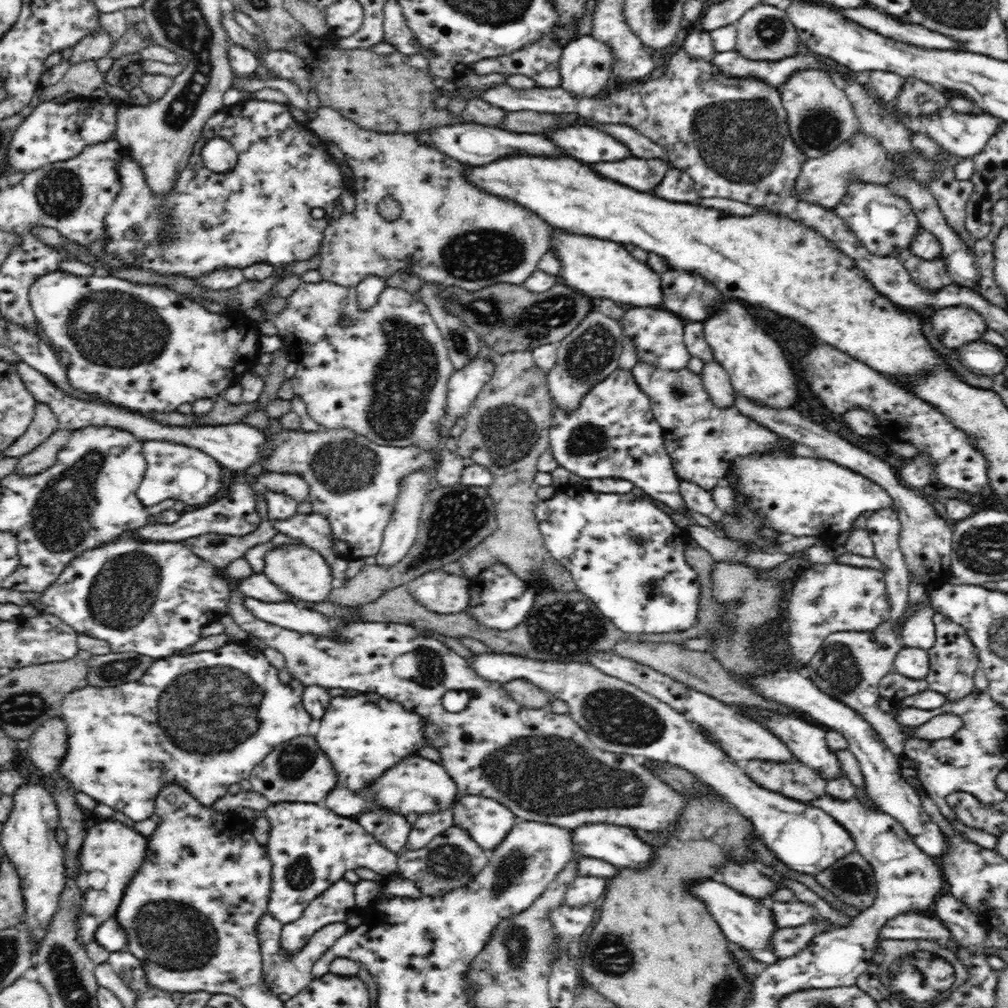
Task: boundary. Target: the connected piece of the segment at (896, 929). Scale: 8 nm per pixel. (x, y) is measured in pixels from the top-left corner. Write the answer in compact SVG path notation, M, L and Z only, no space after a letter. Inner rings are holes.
M907 913L888 920L880 932L881 939L928 940L946 942L953 937L940 919Z

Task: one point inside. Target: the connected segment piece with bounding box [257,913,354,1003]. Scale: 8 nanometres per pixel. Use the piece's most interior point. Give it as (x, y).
(285, 975)

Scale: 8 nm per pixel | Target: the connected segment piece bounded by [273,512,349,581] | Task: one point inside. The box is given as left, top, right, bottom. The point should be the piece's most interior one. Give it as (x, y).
(312, 529)

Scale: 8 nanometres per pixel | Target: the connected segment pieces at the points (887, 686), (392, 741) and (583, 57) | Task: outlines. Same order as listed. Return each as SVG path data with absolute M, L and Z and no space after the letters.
M895 671L884 676L883 680L880 680L878 688L880 694L878 706L884 712L890 712L898 701L902 701L908 696L929 690L925 680L914 680Z
M360 693L358 696L333 698L320 720L315 736L324 755L332 763L338 776L337 786L358 793L372 786L385 770L396 766L408 755L418 754L422 746L431 746L425 740L419 714L408 712L396 701L384 699L375 693Z
M594 35L577 37L563 47L560 59L560 87L576 97L591 97L600 93L610 84L614 59L610 47L604 41L596 39Z

